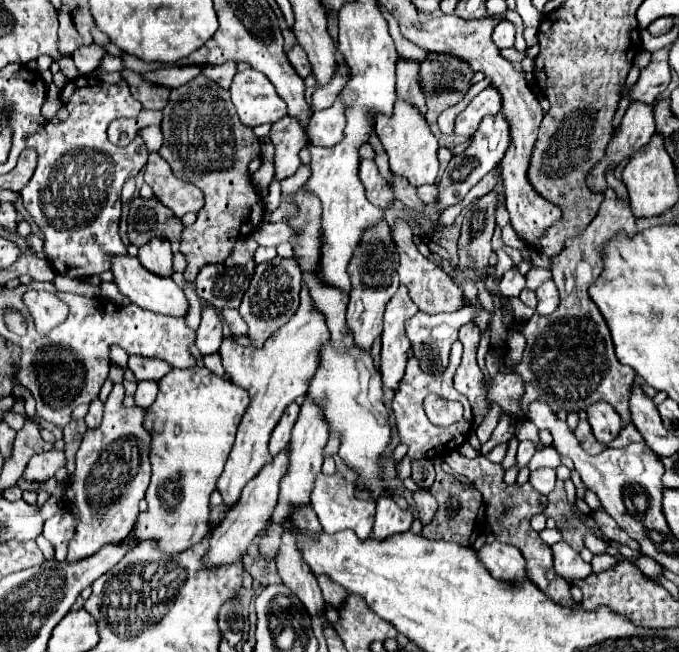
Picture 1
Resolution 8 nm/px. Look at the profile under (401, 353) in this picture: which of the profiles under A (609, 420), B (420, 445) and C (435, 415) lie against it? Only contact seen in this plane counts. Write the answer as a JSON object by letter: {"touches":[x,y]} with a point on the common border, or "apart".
{"A":"apart","B":{"touches":[403,376]},"C":"apart"}

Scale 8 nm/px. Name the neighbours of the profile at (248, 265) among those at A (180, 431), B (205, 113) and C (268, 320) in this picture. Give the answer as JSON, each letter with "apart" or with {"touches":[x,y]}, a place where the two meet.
{"A":"apart","B":{"touches":[224,259]},"C":{"touches":[248,287]}}

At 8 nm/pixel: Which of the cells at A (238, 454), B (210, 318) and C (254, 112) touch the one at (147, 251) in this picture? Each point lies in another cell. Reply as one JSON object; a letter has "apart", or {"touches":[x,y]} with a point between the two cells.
{"A":"apart","B":"apart","C":"apart"}

